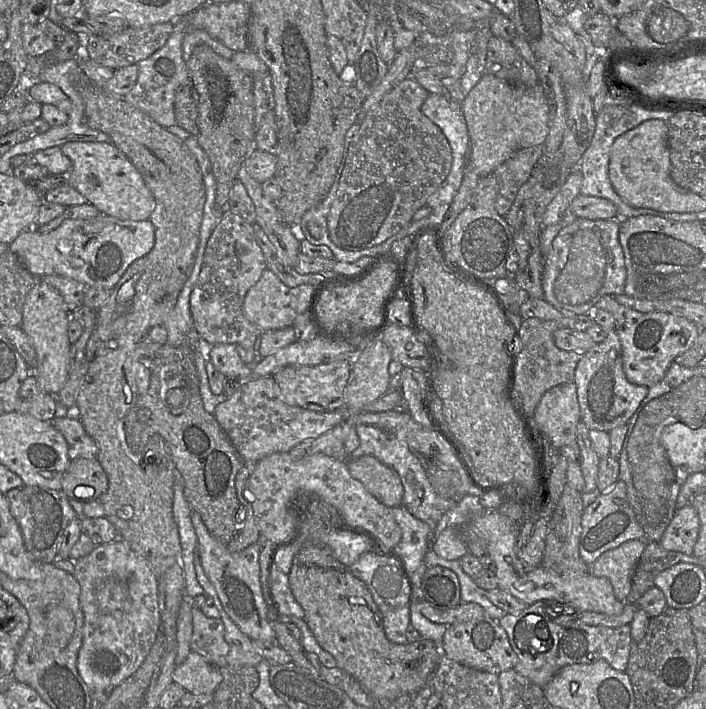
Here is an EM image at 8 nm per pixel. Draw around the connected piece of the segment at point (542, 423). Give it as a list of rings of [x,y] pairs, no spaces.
[[[575,382],[546,391],[535,409],[533,420],[557,449],[575,442],[581,421]]]

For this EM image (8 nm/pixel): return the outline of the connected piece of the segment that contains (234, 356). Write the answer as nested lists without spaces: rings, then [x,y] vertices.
[[[220,343],[207,347],[207,361],[225,377],[248,379],[252,376],[253,366],[246,365],[240,358],[236,344]]]

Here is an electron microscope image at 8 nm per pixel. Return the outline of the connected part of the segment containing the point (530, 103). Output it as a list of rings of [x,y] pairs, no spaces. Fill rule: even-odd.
[[[484,73],[461,108],[470,139],[470,166],[480,178],[491,174],[516,151],[544,144],[548,135],[549,107],[540,84],[518,86]]]

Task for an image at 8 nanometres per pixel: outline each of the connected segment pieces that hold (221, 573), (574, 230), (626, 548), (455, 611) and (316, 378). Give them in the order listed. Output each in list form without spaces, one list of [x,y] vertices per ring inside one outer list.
[[[192,510],[191,519],[198,539],[202,566],[230,619],[252,641],[276,643],[276,633],[269,622],[270,599],[260,581],[259,543],[255,542],[239,552],[231,552],[211,535],[198,512]]]
[[[577,217],[573,223],[560,230],[552,242],[551,251],[544,256],[541,279],[543,299],[563,314],[592,313],[602,297],[624,294],[625,281],[626,267],[619,242],[618,219],[590,220]]]
[[[644,539],[628,540],[601,554],[591,565],[591,573],[608,578],[615,597],[624,603],[631,591],[632,578],[646,545]]]
[[[425,599],[417,602],[418,609],[428,620],[433,623],[459,624],[469,622],[486,615],[485,610],[477,603],[461,603],[452,609],[438,609],[431,606]]]
[[[348,359],[318,365],[286,366],[272,375],[285,403],[316,412],[329,412],[344,406],[344,390],[351,373]]]

